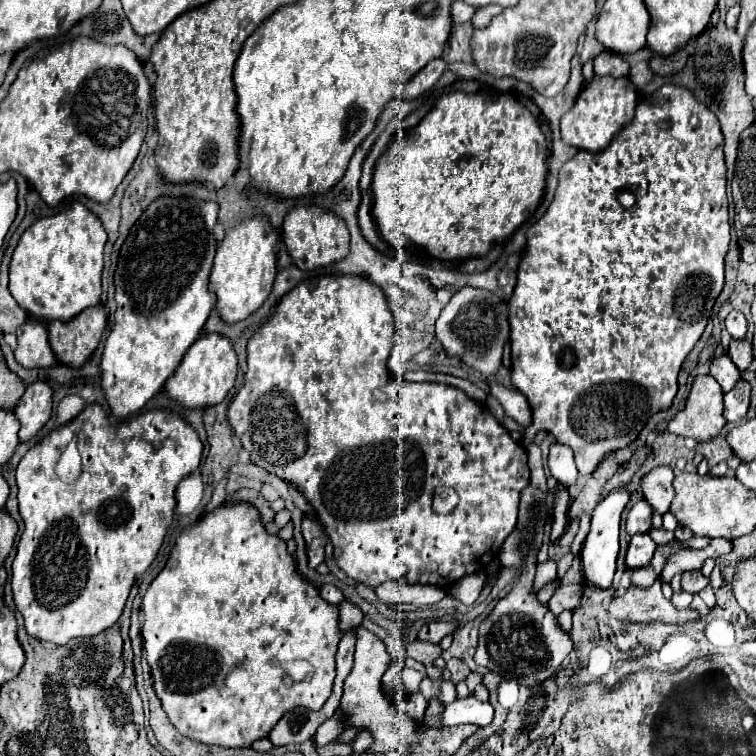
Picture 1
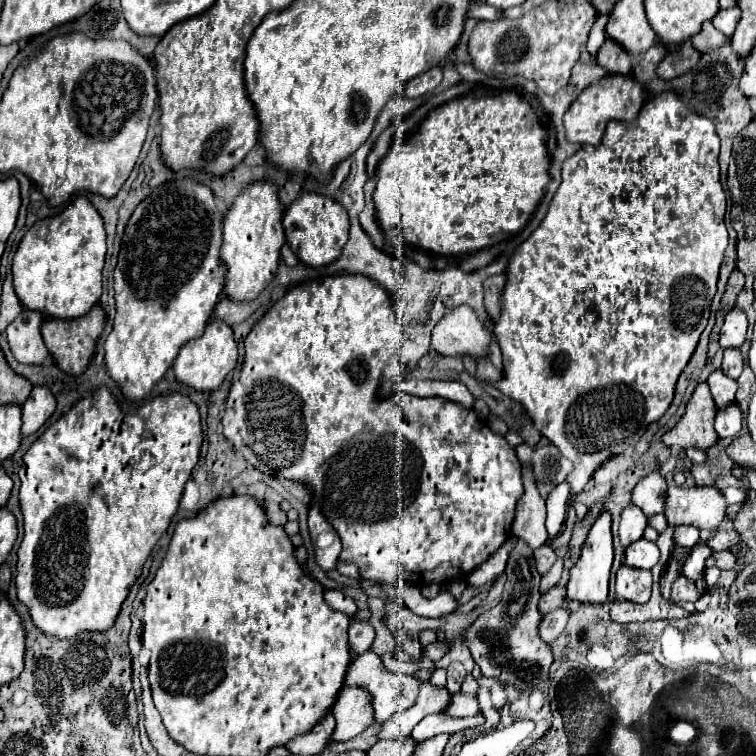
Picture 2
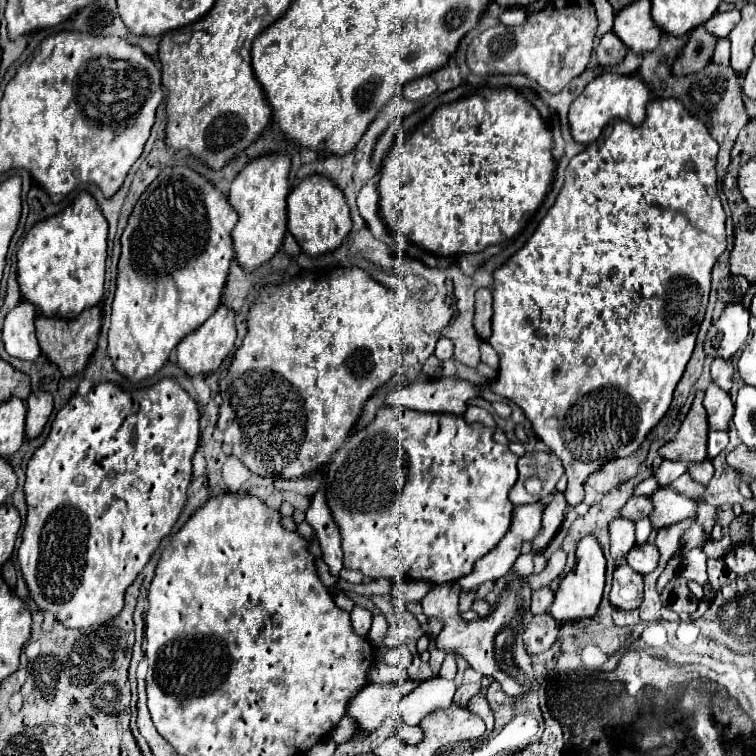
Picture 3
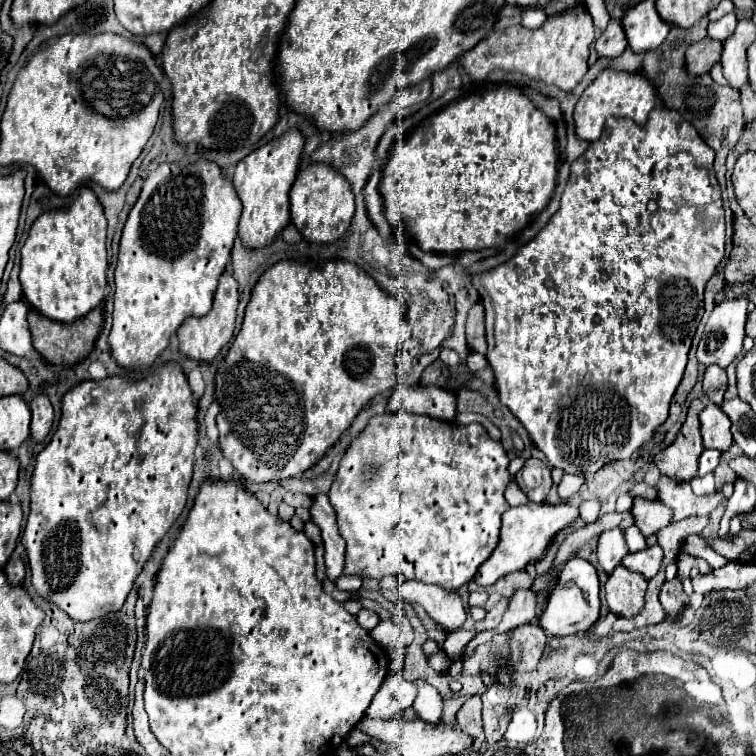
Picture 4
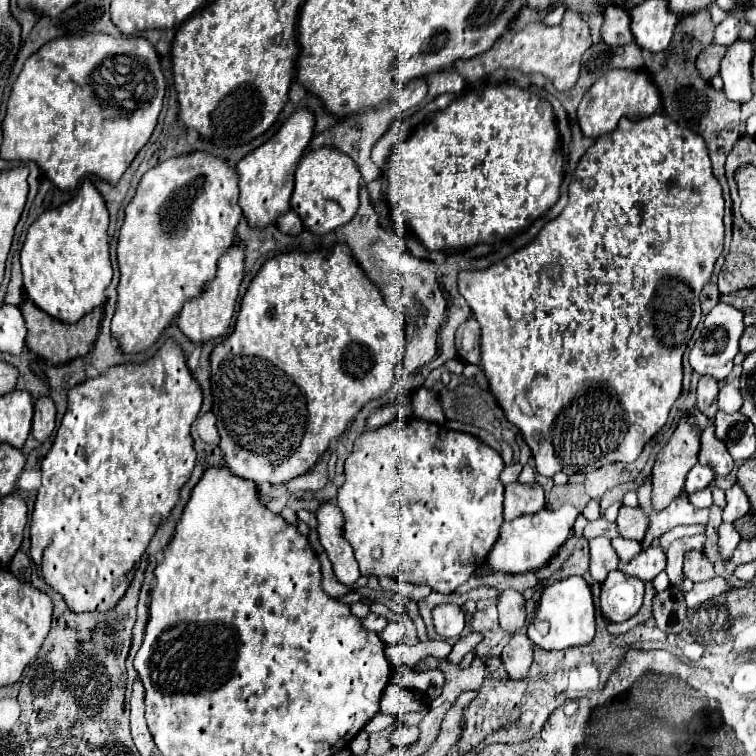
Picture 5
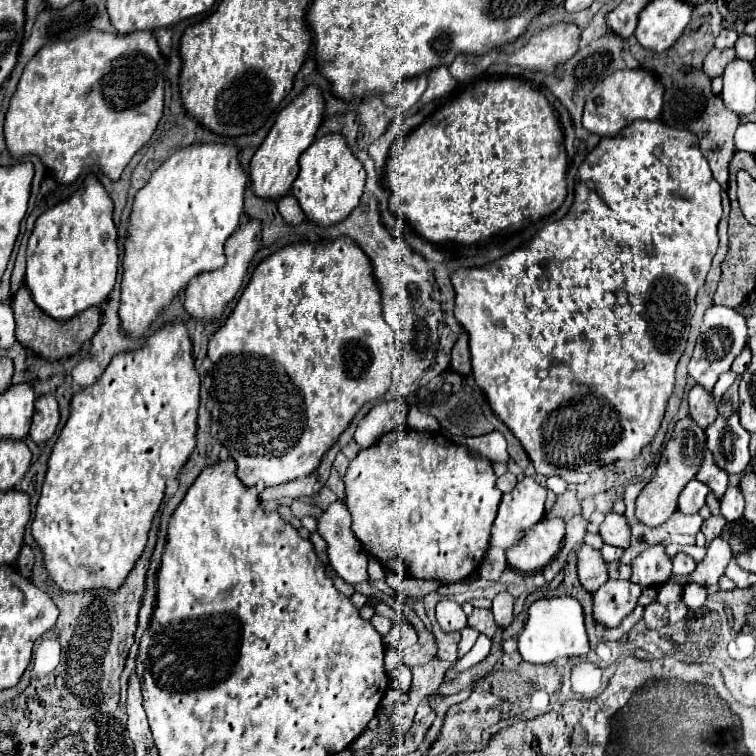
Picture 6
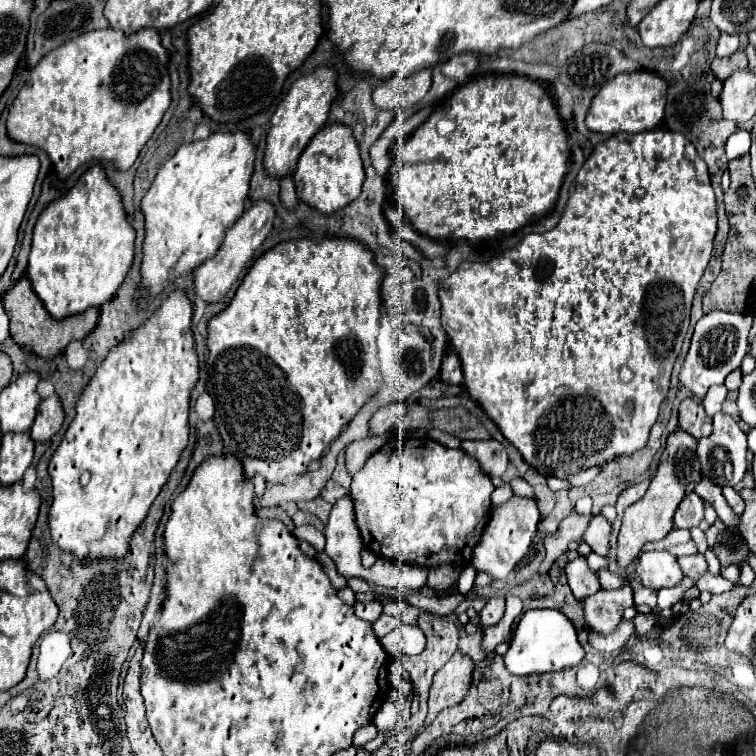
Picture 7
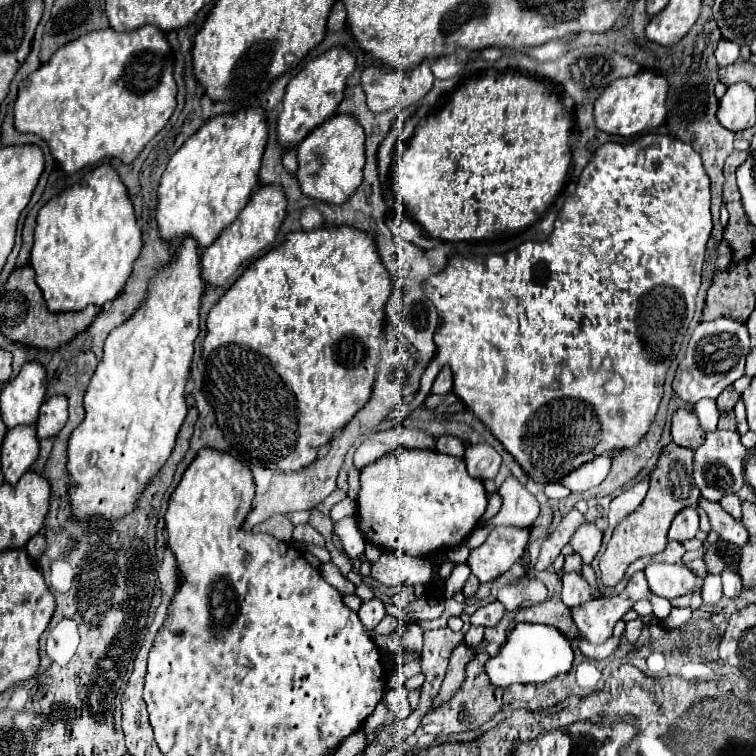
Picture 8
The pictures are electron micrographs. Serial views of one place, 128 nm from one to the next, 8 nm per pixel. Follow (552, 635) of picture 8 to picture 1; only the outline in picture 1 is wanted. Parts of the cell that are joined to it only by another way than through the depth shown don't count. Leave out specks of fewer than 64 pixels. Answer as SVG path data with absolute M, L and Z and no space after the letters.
M618 488L612 490L592 512L592 528L590 534L582 546L582 568L584 568L584 582L590 588L608 590L612 586L612 578L616 572L616 556L618 556L618 534L620 534L620 516L628 502L628 490Z

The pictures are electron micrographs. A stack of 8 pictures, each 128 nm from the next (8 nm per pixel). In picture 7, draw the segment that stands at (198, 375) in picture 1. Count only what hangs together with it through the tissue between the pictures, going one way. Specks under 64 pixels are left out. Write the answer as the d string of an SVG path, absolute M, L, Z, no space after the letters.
M252 202L250 208L236 220L236 224L226 230L226 236L216 256L208 258L194 270L194 290L204 302L218 302L236 284L246 264L254 258L254 252L262 246L262 242L272 232L274 218L276 218L276 210L272 202Z

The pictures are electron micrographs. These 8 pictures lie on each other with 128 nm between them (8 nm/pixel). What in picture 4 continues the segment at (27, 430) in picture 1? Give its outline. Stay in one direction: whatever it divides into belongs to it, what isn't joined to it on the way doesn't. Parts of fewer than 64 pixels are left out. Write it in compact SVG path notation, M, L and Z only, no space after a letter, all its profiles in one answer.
M38 394L32 402L30 402L30 412L32 412L32 424L30 424L30 436L36 442L42 442L48 432L52 430L52 422L54 422L54 408L50 404L50 400L44 394Z

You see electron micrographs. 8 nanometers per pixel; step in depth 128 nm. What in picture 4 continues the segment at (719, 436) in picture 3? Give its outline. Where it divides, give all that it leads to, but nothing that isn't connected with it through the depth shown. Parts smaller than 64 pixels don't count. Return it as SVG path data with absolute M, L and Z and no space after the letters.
M704 450L700 460L698 460L698 478L706 476L706 474L712 474L718 466L718 460L720 460L718 450Z

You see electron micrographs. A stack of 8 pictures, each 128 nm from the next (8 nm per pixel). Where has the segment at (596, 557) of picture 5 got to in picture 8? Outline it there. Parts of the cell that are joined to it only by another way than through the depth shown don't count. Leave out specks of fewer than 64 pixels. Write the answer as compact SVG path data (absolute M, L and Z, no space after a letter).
M570 572L562 576L562 602L568 608L574 608L590 598L592 598L592 588L584 582L580 572Z

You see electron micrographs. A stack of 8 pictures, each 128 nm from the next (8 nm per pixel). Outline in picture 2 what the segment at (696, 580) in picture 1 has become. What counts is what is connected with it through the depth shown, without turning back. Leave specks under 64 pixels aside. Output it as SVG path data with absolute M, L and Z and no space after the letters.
M680 576L674 584L672 584L672 590L670 590L670 600L680 604L680 602L696 602L700 598L700 592L696 590L694 582L686 576Z

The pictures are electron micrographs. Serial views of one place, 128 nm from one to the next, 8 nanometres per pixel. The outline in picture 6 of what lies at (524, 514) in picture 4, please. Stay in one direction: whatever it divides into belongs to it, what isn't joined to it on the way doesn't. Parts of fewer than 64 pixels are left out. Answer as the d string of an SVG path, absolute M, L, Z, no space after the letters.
M560 518L540 520L538 524L534 524L532 530L528 530L518 546L506 552L508 564L526 574L542 570L560 550L562 538L564 522Z

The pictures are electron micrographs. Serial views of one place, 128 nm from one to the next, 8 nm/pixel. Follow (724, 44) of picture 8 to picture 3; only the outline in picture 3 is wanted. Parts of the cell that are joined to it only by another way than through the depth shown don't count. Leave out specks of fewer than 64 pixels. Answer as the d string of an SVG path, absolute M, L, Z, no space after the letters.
M732 8L730 12L716 12L716 14L704 24L704 28L706 28L710 34L718 36L718 38L726 38L726 36L730 34L730 30L738 24L738 20L740 20L740 10L738 10L738 8Z

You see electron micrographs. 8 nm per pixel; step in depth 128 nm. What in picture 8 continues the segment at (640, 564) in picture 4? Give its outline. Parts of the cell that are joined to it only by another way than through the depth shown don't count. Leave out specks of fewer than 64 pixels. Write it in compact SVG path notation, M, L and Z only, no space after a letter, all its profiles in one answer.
M650 564L646 570L650 590L662 598L678 598L702 590L704 580L692 574L684 564Z

